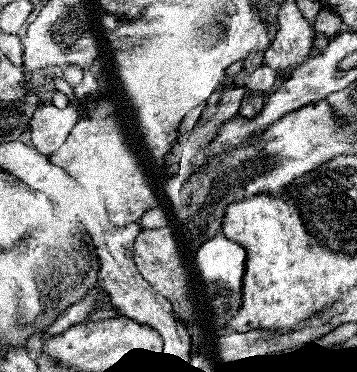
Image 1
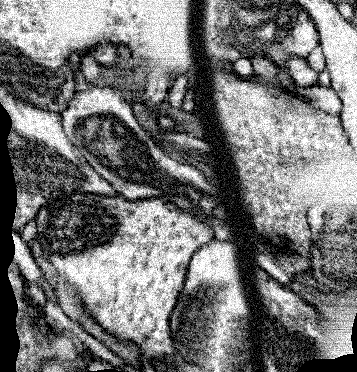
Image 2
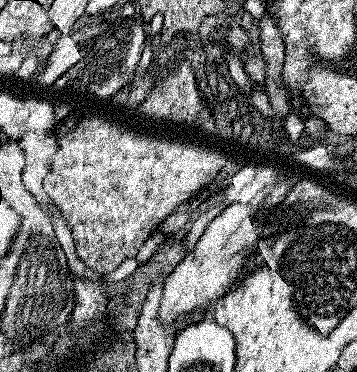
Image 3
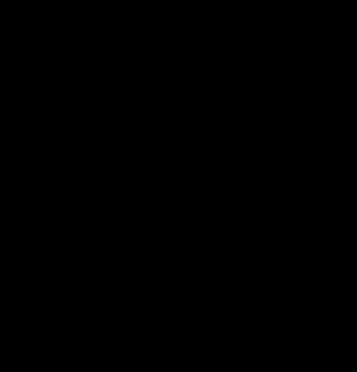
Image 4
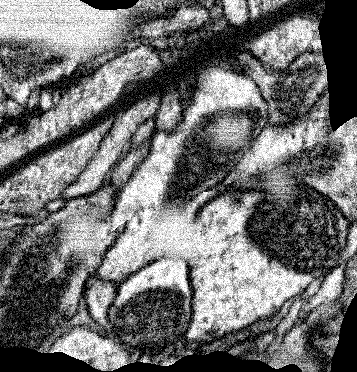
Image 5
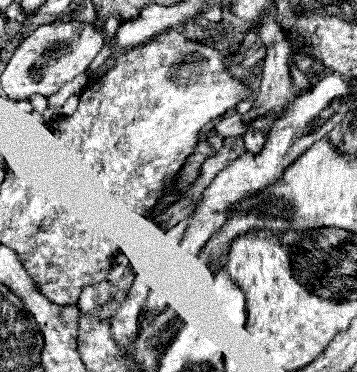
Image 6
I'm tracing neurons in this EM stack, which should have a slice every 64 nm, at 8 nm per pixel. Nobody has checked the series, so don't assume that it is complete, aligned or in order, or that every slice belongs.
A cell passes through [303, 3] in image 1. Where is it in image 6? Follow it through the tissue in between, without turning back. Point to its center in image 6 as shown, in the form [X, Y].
[305, 63]

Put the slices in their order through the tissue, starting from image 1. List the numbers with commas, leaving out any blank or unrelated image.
1, 6, 3, 5, 2

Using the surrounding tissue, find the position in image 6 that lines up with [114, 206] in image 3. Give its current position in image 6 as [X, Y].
[58, 238]

